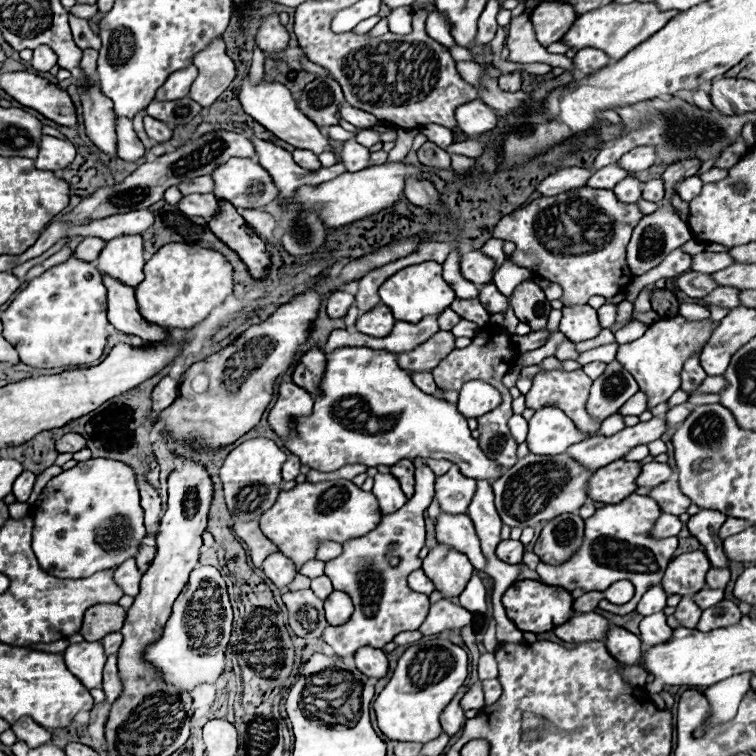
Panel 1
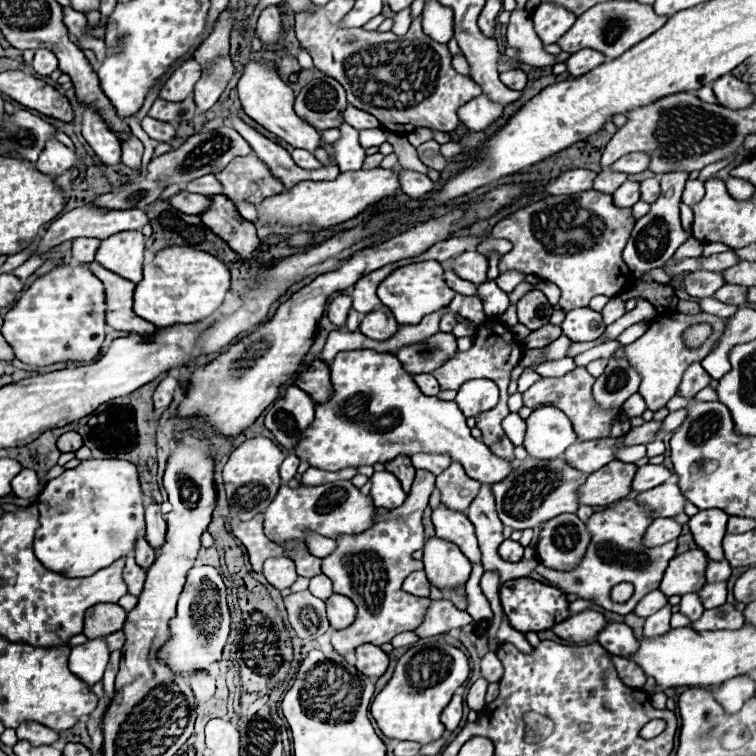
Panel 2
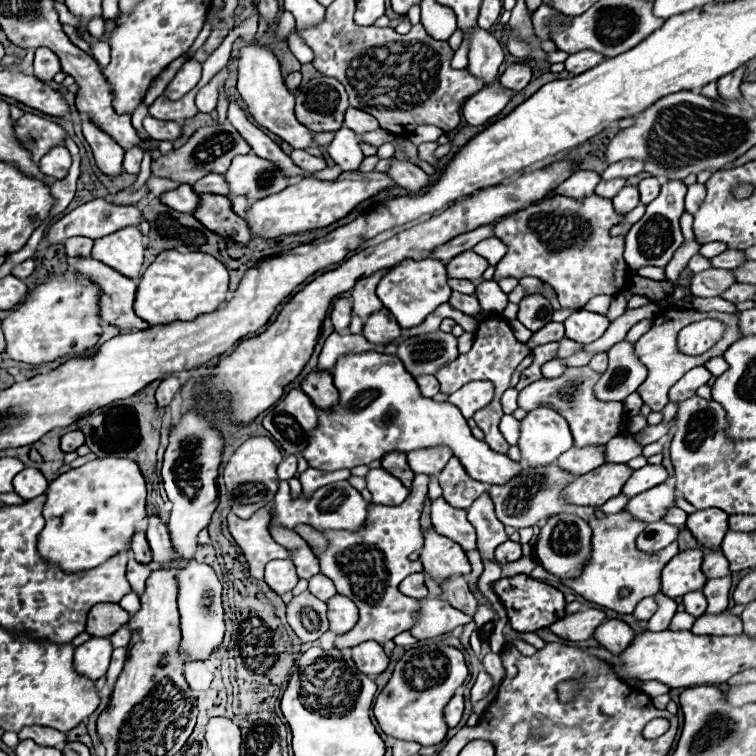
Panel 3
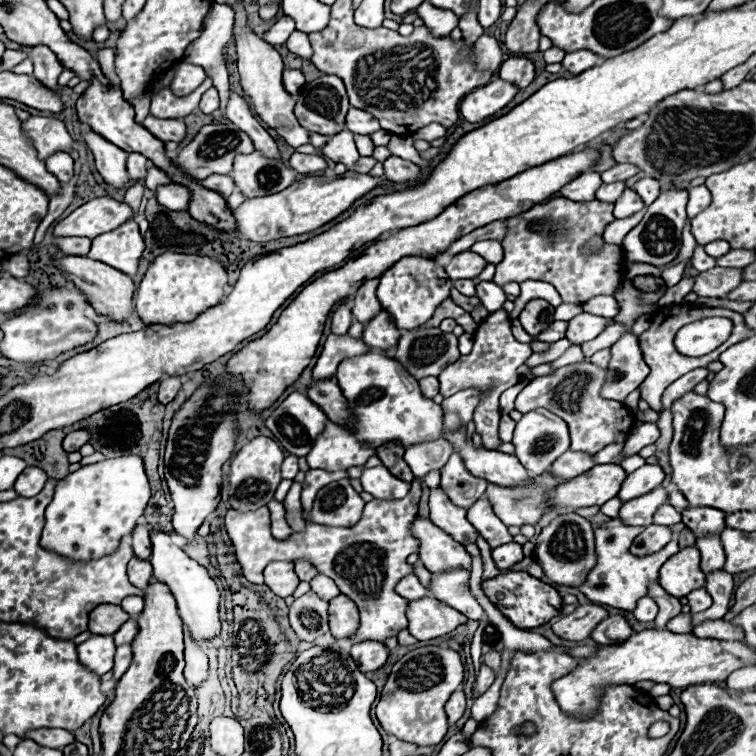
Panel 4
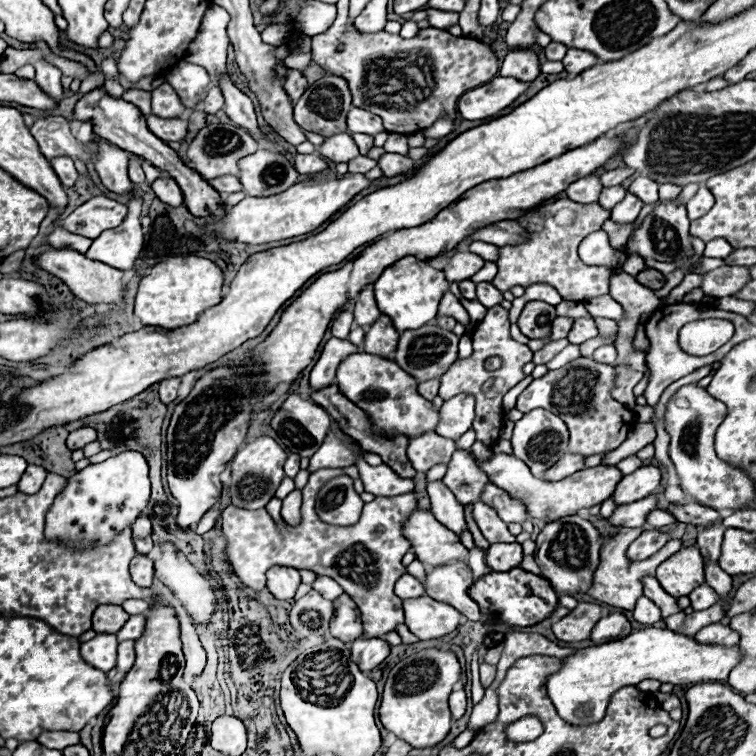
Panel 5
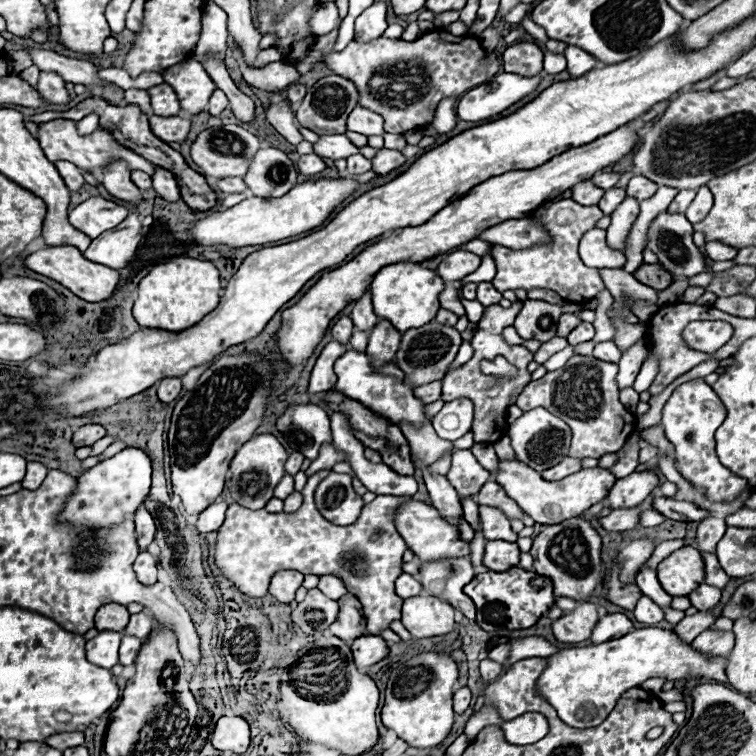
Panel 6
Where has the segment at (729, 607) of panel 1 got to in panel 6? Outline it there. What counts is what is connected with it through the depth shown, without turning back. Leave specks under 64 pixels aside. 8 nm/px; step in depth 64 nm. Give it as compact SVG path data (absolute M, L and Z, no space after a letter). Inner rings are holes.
M706 630L698 638L694 638L692 648L702 654L710 654L716 658L724 658L734 648L734 634L732 632L716 632Z

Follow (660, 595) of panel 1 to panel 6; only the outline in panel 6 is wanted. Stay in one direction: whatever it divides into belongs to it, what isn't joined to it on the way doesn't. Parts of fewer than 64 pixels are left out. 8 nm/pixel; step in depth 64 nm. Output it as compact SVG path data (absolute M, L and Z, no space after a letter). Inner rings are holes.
M642 596L636 602L634 616L636 616L638 622L644 622L644 624L656 624L656 622L664 620L664 612L650 598L646 598L646 596Z

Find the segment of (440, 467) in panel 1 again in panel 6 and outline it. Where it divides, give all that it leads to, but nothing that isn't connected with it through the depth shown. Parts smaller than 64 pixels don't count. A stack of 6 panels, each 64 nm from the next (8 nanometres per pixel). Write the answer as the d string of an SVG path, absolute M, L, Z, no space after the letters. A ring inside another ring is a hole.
M402 422L400 428L410 442L412 454L416 454L426 464L432 464L434 460L438 460L446 450L452 450L452 442L438 438L432 424L422 424L420 428L416 428L410 422Z

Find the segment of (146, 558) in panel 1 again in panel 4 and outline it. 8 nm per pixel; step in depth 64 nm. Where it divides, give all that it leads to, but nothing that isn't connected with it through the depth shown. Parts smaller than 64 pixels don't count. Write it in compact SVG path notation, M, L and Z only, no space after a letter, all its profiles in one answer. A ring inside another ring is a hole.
M138 524L132 532L132 548L138 558L150 558L152 544L150 544L150 530L146 524Z

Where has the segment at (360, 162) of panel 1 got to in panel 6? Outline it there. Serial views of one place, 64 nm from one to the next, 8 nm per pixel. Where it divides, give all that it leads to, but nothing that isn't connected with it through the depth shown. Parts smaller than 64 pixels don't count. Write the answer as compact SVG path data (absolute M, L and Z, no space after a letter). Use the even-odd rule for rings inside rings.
M324 134L314 142L314 152L322 158L348 158L358 152L358 148L344 134Z

